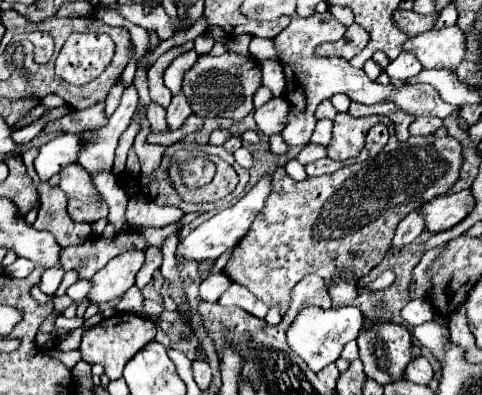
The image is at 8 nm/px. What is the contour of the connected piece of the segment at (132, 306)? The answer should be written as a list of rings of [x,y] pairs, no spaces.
[[[135,285],[119,299],[117,309],[123,311],[123,313],[133,313],[133,315],[139,315],[139,317],[143,317],[143,319],[155,321],[153,315],[145,313],[145,309],[143,309],[143,295],[141,295],[141,291],[139,291]]]

